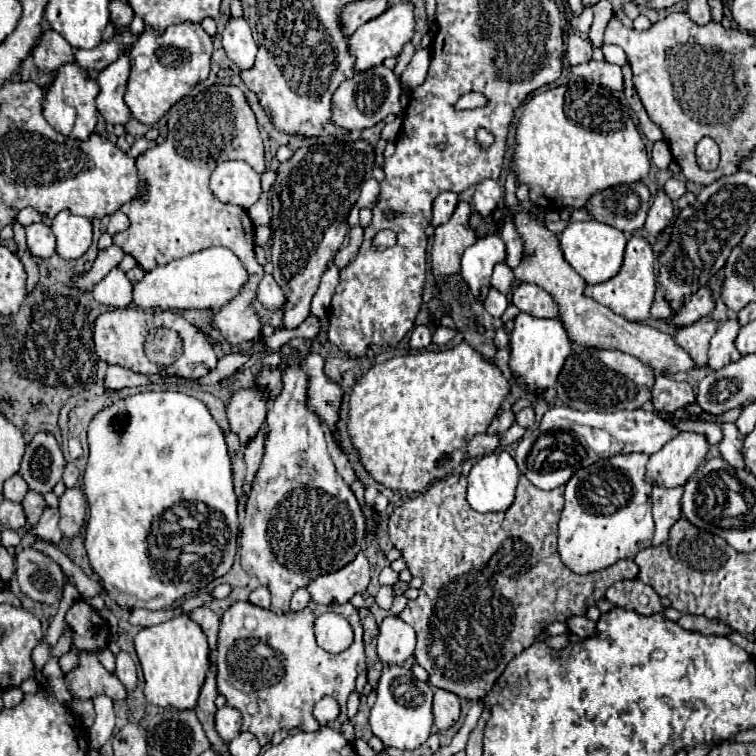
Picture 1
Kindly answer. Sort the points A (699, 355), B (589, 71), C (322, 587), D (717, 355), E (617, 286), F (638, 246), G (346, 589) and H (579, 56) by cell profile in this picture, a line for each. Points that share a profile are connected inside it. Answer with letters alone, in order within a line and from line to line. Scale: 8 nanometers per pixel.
A
B
C G
D
E F
H

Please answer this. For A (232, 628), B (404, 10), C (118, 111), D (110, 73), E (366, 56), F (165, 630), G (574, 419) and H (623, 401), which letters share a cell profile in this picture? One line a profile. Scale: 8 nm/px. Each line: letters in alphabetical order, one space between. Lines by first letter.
A
B E
C D
F
G
H

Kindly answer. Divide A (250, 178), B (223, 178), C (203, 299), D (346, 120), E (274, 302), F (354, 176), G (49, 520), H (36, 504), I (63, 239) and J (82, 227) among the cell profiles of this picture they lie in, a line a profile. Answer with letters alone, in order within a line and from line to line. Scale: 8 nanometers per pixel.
A B
C
D
E
F
G
H
I J

